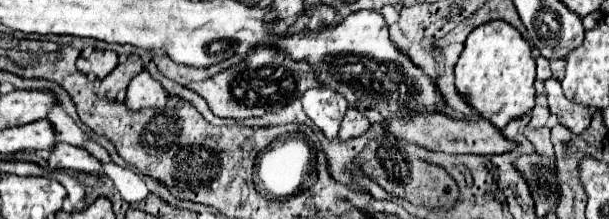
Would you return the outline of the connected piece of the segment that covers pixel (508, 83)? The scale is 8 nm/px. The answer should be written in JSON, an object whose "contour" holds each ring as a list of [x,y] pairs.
{"contour":[[[488,21],[468,35],[454,75],[456,89],[464,93],[472,107],[476,107],[480,115],[492,121],[498,129],[502,129],[510,119],[522,117],[534,107],[536,61],[524,37],[506,21]]]}

